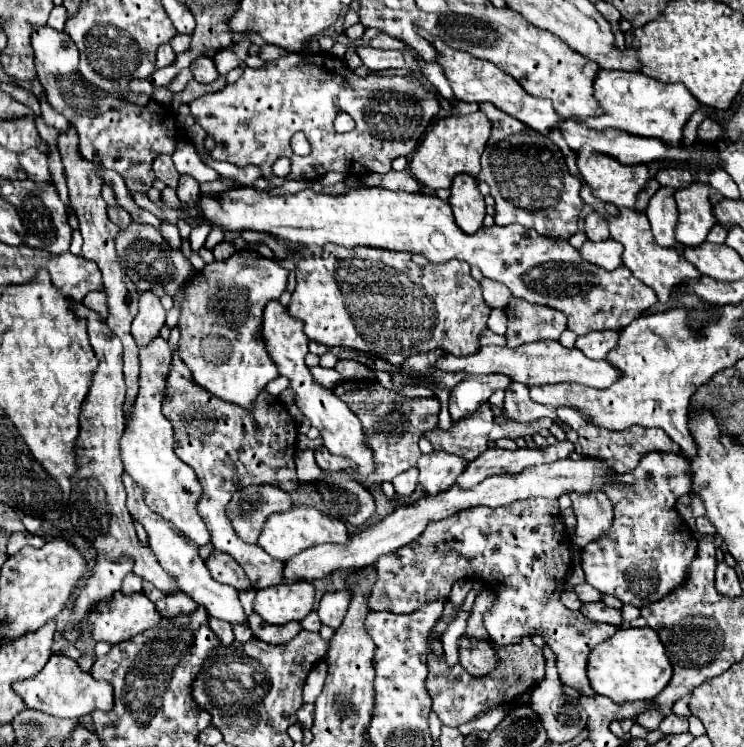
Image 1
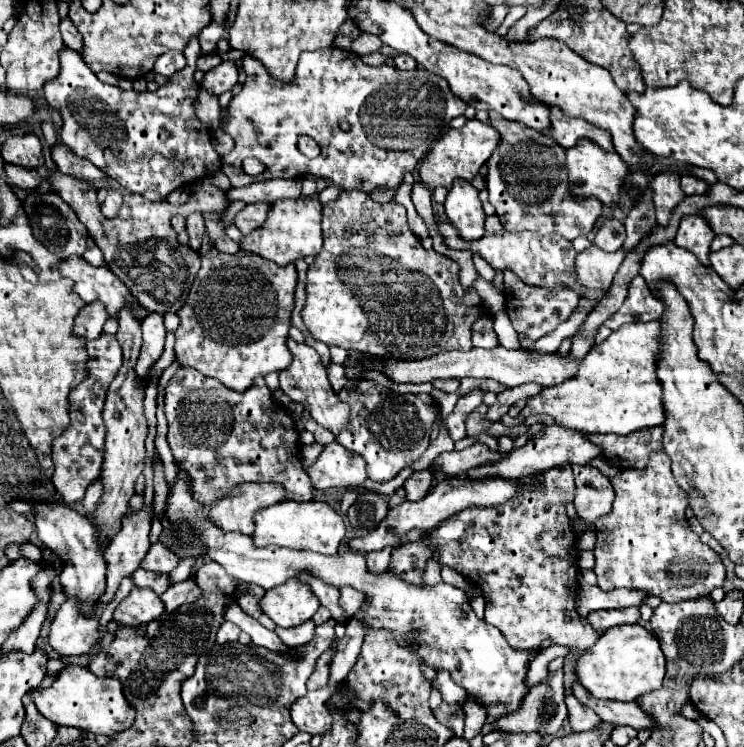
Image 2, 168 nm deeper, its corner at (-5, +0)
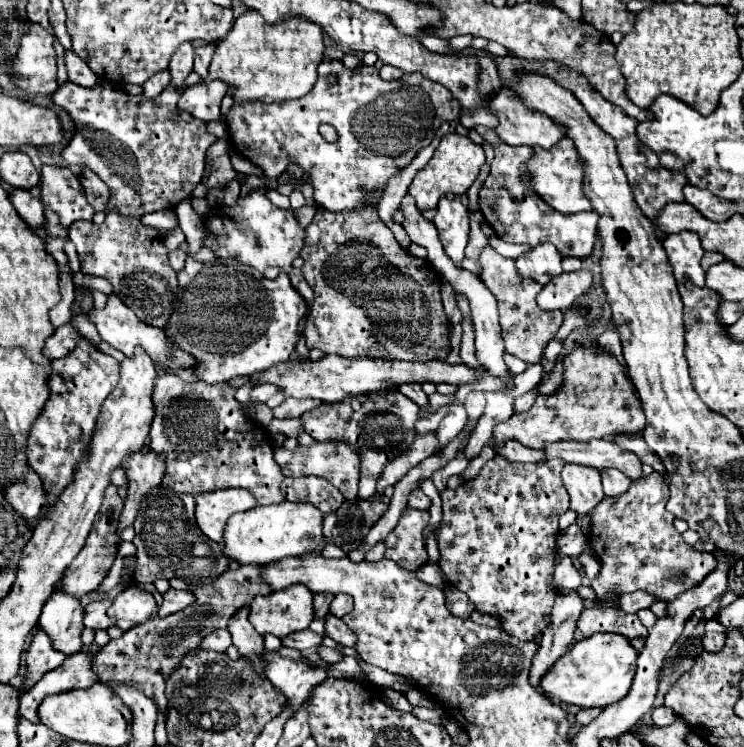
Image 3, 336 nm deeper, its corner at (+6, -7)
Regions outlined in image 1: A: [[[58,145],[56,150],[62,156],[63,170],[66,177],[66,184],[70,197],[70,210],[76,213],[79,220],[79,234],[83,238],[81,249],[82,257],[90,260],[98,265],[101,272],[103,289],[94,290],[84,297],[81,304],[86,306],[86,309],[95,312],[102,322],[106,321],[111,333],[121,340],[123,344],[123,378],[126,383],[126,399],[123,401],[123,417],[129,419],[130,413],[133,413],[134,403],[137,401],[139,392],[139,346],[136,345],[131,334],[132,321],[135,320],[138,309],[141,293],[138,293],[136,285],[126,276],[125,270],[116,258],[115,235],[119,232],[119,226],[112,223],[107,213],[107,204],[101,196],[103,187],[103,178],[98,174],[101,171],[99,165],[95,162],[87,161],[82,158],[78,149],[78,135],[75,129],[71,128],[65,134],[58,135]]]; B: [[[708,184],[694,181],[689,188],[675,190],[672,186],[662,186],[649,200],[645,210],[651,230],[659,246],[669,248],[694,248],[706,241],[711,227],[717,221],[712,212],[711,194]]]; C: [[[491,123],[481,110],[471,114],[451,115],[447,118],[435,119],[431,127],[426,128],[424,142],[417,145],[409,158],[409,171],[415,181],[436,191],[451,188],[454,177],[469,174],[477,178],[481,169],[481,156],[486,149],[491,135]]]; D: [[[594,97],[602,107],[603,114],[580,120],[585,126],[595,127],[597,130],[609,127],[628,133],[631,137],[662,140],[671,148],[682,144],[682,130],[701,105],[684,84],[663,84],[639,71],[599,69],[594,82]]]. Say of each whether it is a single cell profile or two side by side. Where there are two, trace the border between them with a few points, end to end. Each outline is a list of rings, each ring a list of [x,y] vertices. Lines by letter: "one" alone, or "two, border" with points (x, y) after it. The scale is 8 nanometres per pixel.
A: two, border (104, 288), (106, 304), (106, 320)
B: two, border (677, 190), (674, 193), (677, 209), (674, 240), (679, 247)
C: one
D: one

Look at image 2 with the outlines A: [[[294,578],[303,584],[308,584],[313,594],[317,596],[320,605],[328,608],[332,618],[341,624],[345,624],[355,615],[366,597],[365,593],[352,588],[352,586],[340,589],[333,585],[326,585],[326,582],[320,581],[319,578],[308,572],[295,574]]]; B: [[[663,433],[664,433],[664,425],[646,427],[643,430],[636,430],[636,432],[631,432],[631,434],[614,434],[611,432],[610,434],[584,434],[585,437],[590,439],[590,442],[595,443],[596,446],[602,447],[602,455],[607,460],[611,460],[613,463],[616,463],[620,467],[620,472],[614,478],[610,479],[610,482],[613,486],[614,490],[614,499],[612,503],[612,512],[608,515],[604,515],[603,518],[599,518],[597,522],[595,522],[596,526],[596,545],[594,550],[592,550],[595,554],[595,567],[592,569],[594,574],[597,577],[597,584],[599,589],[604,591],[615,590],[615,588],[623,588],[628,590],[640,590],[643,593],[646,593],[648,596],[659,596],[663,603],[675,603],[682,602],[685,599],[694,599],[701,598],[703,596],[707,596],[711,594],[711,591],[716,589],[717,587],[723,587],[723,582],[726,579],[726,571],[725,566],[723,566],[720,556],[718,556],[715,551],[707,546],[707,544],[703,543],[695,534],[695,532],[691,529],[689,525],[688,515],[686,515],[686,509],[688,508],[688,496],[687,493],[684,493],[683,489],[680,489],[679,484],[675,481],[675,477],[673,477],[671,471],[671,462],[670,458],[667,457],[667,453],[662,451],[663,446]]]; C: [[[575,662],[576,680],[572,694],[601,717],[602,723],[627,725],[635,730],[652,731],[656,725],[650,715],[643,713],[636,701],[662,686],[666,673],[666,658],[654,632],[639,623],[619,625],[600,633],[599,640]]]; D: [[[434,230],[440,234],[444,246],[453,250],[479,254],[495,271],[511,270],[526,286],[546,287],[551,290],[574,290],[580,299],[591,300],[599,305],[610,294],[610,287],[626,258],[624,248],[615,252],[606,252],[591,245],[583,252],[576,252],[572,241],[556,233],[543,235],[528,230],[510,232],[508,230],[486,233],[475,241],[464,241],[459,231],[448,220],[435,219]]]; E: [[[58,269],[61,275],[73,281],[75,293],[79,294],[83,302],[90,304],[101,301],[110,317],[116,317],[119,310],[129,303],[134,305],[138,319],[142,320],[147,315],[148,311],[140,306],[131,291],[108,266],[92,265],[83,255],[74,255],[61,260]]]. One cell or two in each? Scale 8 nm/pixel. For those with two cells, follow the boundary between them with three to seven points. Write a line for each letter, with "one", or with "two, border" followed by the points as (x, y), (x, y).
A: two, border (340, 589), (337, 600), (338, 606), (347, 619)
B: two, border (661, 451), (654, 451), (649, 456), (647, 463), (641, 468), (620, 469)
C: two, border (577, 679), (595, 697), (635, 702)
D: two, border (578, 253), (574, 260), (576, 280), (586, 288), (609, 289)
E: one

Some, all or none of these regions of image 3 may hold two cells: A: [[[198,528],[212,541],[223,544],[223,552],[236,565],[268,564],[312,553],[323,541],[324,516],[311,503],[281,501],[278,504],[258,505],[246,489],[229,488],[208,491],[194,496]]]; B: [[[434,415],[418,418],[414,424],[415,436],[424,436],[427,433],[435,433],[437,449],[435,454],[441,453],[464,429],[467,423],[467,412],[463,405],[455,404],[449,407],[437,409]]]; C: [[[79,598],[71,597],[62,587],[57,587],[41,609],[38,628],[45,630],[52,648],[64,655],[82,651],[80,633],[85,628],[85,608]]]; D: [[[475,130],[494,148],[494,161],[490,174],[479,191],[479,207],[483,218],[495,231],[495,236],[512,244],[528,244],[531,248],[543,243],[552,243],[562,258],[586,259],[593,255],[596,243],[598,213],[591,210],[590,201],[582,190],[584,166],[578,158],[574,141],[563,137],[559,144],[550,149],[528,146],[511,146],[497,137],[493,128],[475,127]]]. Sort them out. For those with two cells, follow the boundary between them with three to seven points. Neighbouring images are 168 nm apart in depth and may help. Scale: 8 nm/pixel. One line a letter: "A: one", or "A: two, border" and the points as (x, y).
A: two, border (257, 504), (247, 510), (235, 512), (226, 521), (223, 527), (222, 542)
B: two, border (449, 407), (437, 424), (435, 432)
C: one
D: two, border (533, 148), (531, 156), (526, 161), (526, 171), (532, 190), (559, 212), (590, 210)

